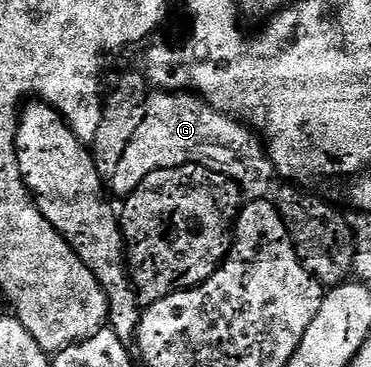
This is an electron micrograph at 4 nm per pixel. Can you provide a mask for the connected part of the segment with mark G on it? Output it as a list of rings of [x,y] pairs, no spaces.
[[[156,89],[146,101],[138,133],[134,133],[130,145],[126,145],[126,153],[122,153],[122,161],[118,161],[118,169],[114,169],[111,194],[127,197],[150,173],[187,163],[197,163],[234,181],[248,201],[265,198],[274,187],[274,172],[265,144],[251,126],[214,109],[195,93]]]

